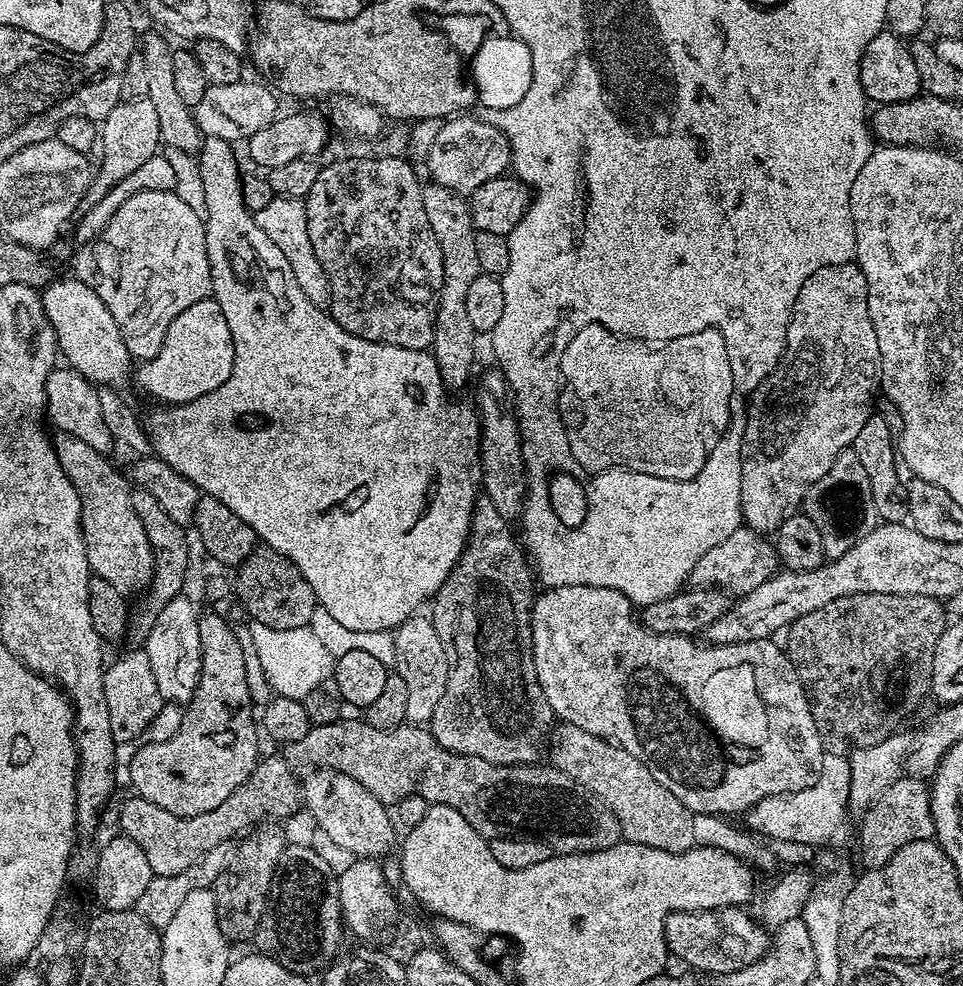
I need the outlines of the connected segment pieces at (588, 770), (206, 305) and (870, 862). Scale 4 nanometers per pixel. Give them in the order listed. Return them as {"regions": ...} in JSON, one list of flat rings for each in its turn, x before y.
{"regions":[[[560,722,555,725,555,728,556,733,552,736,551,763,570,778,574,778,574,782,593,792,614,813,618,818,621,837,627,843,639,844,641,848,650,846,654,850,667,852,687,852,695,845,693,813,689,812,688,807,682,802,678,802,678,798,674,798,674,794,670,794,670,790,666,790,666,786,662,786,662,782,654,778,654,774,650,774,644,761,639,760,634,753,622,750,612,741,603,740,600,736,573,724]],[[214,298,194,302,174,322,170,322,168,333,164,339,164,348,152,360,145,360,139,365,136,372,137,380,142,384,148,384,148,392,159,403,164,406,175,406,177,404,189,404,197,400,202,394,213,392,226,382,232,373,234,366,234,342,230,334,230,326,226,326,226,314,222,314,220,304]],[[907,774,893,782,863,815,860,822,860,860,865,869,877,868,902,846,915,840,931,840,936,835,932,821,932,794,929,785]]]}

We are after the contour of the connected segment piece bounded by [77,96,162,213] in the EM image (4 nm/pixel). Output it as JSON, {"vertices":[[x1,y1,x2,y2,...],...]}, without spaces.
{"vertices":[[147,97,138,102,122,100,110,110,101,121,98,132,98,144,102,150,102,162,98,164,92,184,80,199,77,211,86,212,108,194,109,190,143,165,145,161,157,155,161,145,159,116,156,106]]}

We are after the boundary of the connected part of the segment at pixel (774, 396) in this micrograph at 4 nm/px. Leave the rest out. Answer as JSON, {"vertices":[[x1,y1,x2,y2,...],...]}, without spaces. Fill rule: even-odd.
{"vertices":[[853,262,851,264,839,264,838,266,826,266,822,270,810,274,810,278,806,278,806,282,802,286,799,300,796,300,792,307,792,317,788,323,786,338,784,339,784,357,780,359,776,369,768,373,766,379,750,394,749,400,752,401,748,404,748,421,744,424,744,437,740,440,740,457,738,457,740,473,742,474,740,514,747,527,757,534,763,534,763,532,772,534,782,526,786,517,797,515,810,486,814,486,814,482,818,482,818,478,822,478,822,474,826,474,826,470,830,470,830,466,834,466,834,462,840,455,851,449,854,438,858,438,859,432,862,431,862,426,866,426,868,419,874,415,872,399,875,398,876,392,878,396,879,378,880,351,878,350,878,338,874,334,874,326,868,317,868,287,859,264]]}

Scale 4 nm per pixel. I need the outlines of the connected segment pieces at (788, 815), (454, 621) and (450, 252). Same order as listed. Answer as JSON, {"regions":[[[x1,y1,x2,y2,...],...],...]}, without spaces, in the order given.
{"regions":[[[824,754,824,769,814,782,806,790,791,792,785,796,771,796,762,798,753,808,748,809,746,819,747,827,753,833,761,837,769,838,777,842,808,843,820,846,823,840,828,840,836,832,840,819,846,816,848,806,848,795,850,794,851,766,849,757,838,754]],[[485,494,477,495,476,505,472,508,472,521,468,531,468,540,464,544,464,553,458,558,458,562,452,568,452,573,442,582,442,586,436,591,434,599,431,601,430,619,434,630,438,630,438,638,442,638,442,650,446,654,446,690,442,698,438,701,438,707,434,710,430,721,430,731,432,737,438,741,446,750,454,754,463,756,473,756,482,758,486,762,495,764,534,764,541,759,540,756,540,735,544,732,544,727,548,723,553,723,554,717,550,702,546,702,546,694,542,694,542,686,536,677,534,670,534,658,532,657,532,602,534,591,532,592,532,580,534,584,534,572,530,567,530,561,517,537,508,529,509,521,498,512,497,507]],[[428,182,421,187,420,193,422,206,426,206,426,218,430,218,430,230,434,230,434,238,438,238,438,250,442,250,444,271,436,301,436,329,430,351,436,357,436,365,445,385,449,389,460,388,472,370,472,359,476,356,478,340,478,333,474,326,470,326,470,318,466,315,466,293,474,283,474,278,482,275,478,266,478,253,474,247,477,230,472,224,467,199,459,191]]]}

